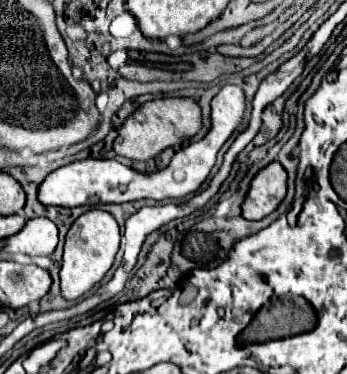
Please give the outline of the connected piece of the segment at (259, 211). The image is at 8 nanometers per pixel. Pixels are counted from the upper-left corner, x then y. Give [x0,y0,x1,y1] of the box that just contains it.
[242,161,286,221]

